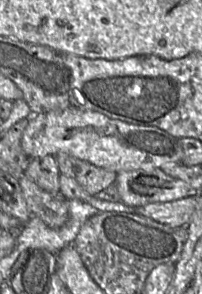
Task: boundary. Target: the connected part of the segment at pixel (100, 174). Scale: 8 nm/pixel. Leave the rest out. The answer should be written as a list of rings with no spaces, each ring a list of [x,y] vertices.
[[[66,153],[56,156],[60,174],[77,181],[90,196],[97,196],[116,183],[118,173],[73,157]]]

